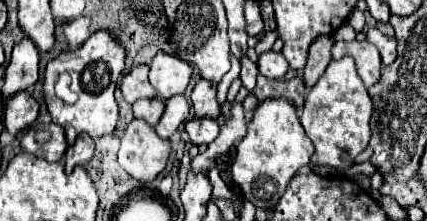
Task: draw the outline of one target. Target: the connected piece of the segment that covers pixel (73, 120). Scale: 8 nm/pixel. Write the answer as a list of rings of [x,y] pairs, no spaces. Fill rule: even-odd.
[[[96,31],[94,35],[88,37],[88,41],[82,47],[78,47],[76,51],[64,51],[46,65],[42,91],[44,91],[44,101],[48,105],[48,113],[52,117],[52,123],[56,123],[64,129],[66,143],[72,145],[76,141],[64,153],[64,171],[66,173],[70,173],[76,165],[88,163],[94,155],[94,139],[110,135],[116,129],[118,105],[114,101],[114,89],[116,89],[116,81],[118,81],[122,69],[124,69],[124,47],[120,47],[108,31]],[[60,73],[70,73],[70,77],[72,77],[74,93],[78,95],[78,101],[74,105],[66,105],[54,95],[54,83],[58,81]]]

